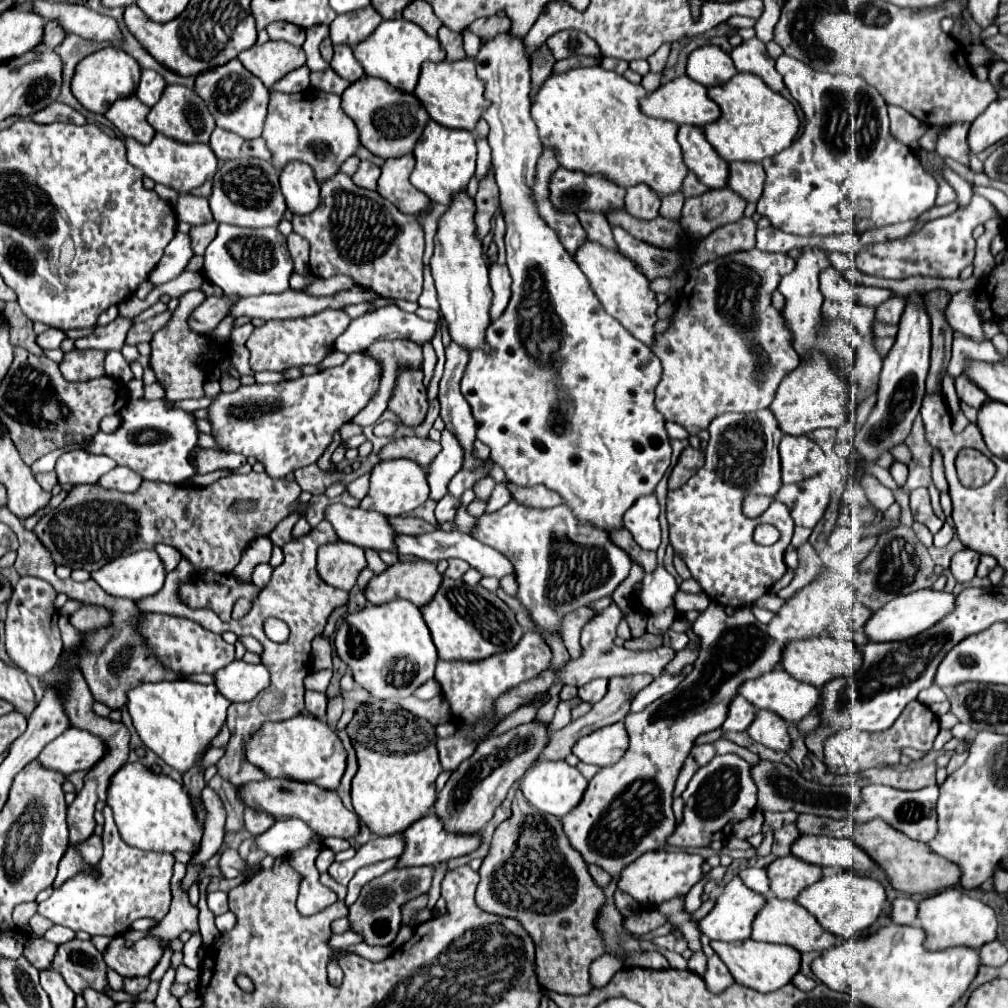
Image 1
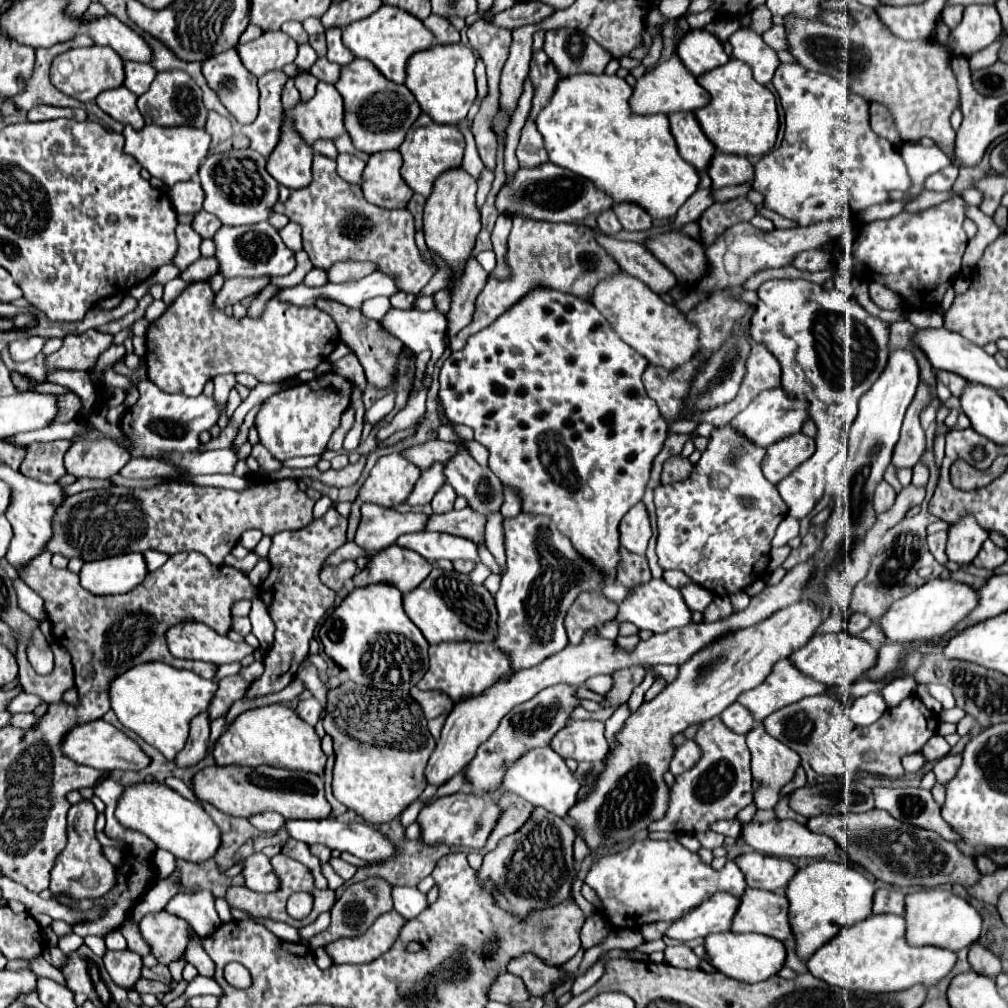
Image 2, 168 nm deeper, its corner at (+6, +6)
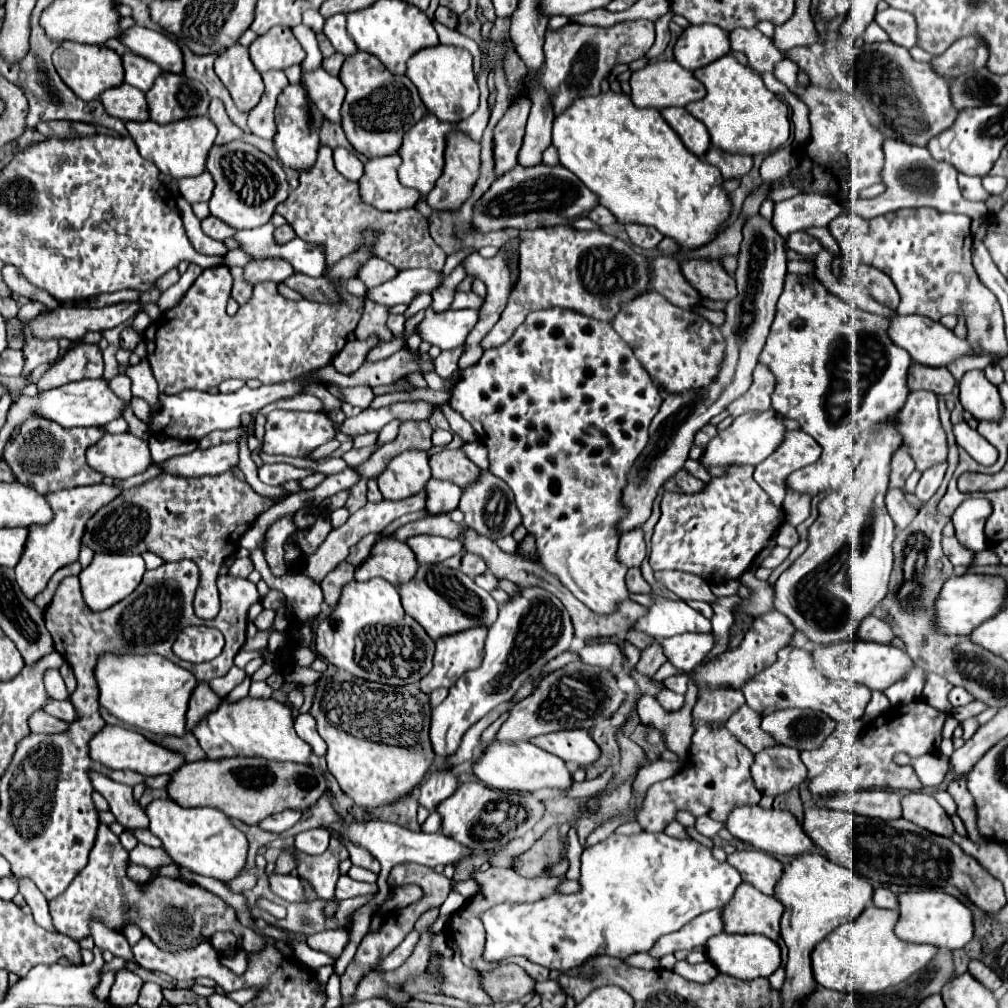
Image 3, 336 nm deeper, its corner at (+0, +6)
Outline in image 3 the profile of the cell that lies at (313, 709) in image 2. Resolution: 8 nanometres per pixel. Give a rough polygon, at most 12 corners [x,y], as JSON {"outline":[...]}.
{"outline":[[311,712],[297,716],[295,730],[313,748],[325,754]]}

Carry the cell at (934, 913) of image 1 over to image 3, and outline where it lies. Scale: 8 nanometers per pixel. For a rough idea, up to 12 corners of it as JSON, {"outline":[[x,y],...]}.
{"outline":[[938,888],[899,894],[895,934],[957,950],[975,934],[971,910]]}

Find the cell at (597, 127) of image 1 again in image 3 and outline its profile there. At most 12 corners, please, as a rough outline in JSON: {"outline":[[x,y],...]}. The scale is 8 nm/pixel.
{"outline":[[577,98],[551,138],[621,224],[683,246],[731,204],[659,110]]}

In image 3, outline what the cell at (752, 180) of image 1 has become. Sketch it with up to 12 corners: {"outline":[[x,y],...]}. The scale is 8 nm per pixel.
{"outline":[[709,148],[705,160],[723,180],[741,178],[753,166],[743,154]]}

